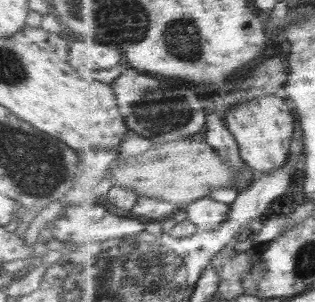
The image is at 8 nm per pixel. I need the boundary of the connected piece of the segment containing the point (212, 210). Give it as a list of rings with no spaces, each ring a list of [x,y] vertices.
[[[210,196],[193,201],[184,209],[202,231],[213,231],[221,227],[232,212],[232,204],[212,199]]]

